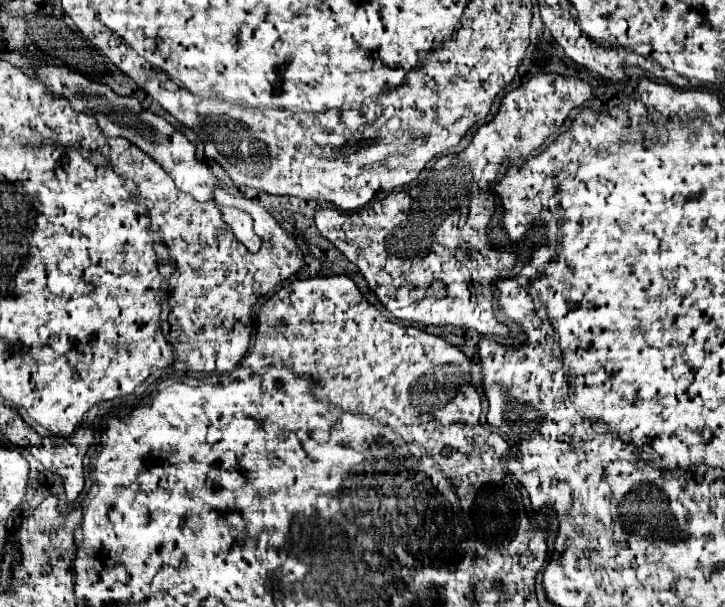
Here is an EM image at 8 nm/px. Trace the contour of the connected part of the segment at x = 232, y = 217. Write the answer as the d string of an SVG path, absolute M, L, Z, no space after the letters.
M224 208L222 214L224 214L224 220L228 222L228 226L232 228L232 232L236 234L236 238L250 252L258 252L260 250L260 238L252 230L252 218L238 208Z

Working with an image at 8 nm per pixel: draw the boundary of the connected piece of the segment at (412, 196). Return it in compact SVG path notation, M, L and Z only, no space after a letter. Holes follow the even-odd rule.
M536 74L532 76L528 82L524 82L522 86L510 90L504 98L502 98L502 104L494 116L494 120L490 120L490 124L484 124L480 128L476 128L474 136L472 136L472 142L460 152L460 154L448 154L448 156L440 156L434 166L430 170L424 170L418 180L414 182L412 188L408 190L400 190L400 192L392 192L388 194L386 198L382 200L376 200L372 206L366 206L362 210L356 210L356 212L342 212L342 210L332 210L332 208L324 208L324 210L318 210L316 212L316 226L320 230L320 234L324 238L328 238L352 264L358 266L358 270L362 272L362 276L366 278L370 290L378 296L378 300L386 306L386 310L398 318L398 320L404 320L404 322L418 322L418 324L424 324L424 326L456 326L456 328L470 328L470 330L478 330L482 336L504 336L504 338L510 338L510 330L506 324L498 322L496 316L494 316L494 310L492 310L492 296L494 296L494 290L492 290L492 284L496 284L498 280L506 278L516 262L518 262L518 254L516 252L506 252L506 250L500 250L496 248L490 238L488 238L488 228L490 228L490 220L494 216L494 210L496 210L496 202L494 202L494 194L490 190L490 182L496 182L498 178L498 170L502 166L502 160L520 160L520 158L526 158L530 156L534 150L538 150L550 134L554 134L562 124L564 120L568 118L568 114L574 110L574 108L580 108L584 106L584 102L596 98L594 94L594 88L580 80L580 78L568 78L568 76L560 76L560 74ZM408 280L416 280L416 308L408 308Z

